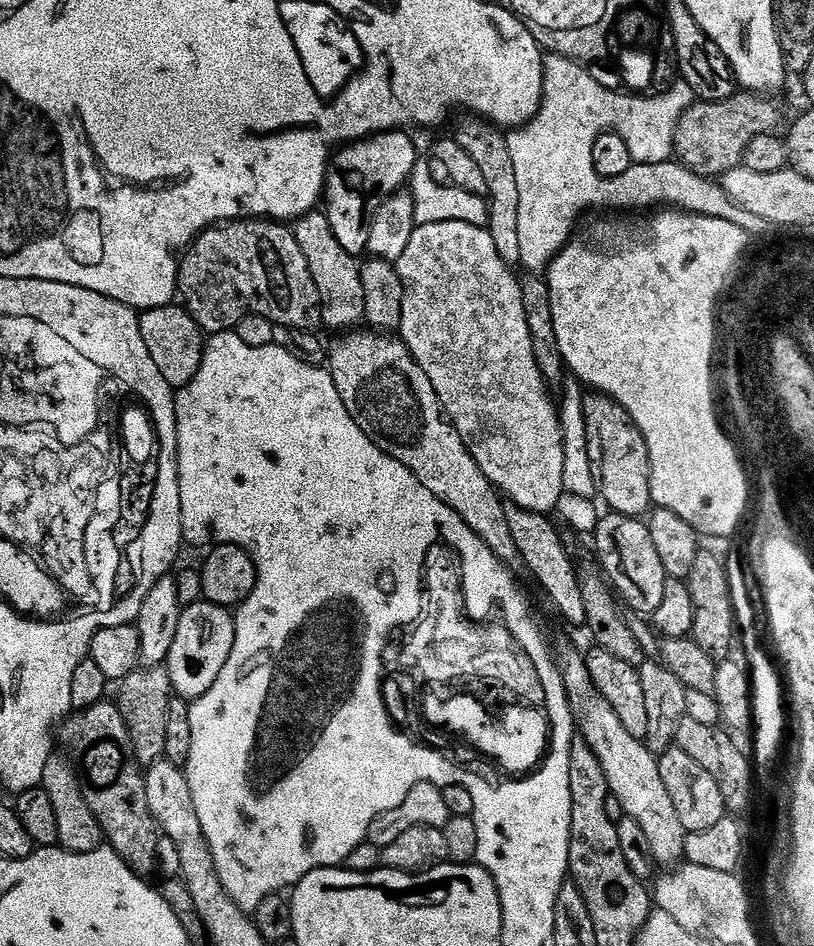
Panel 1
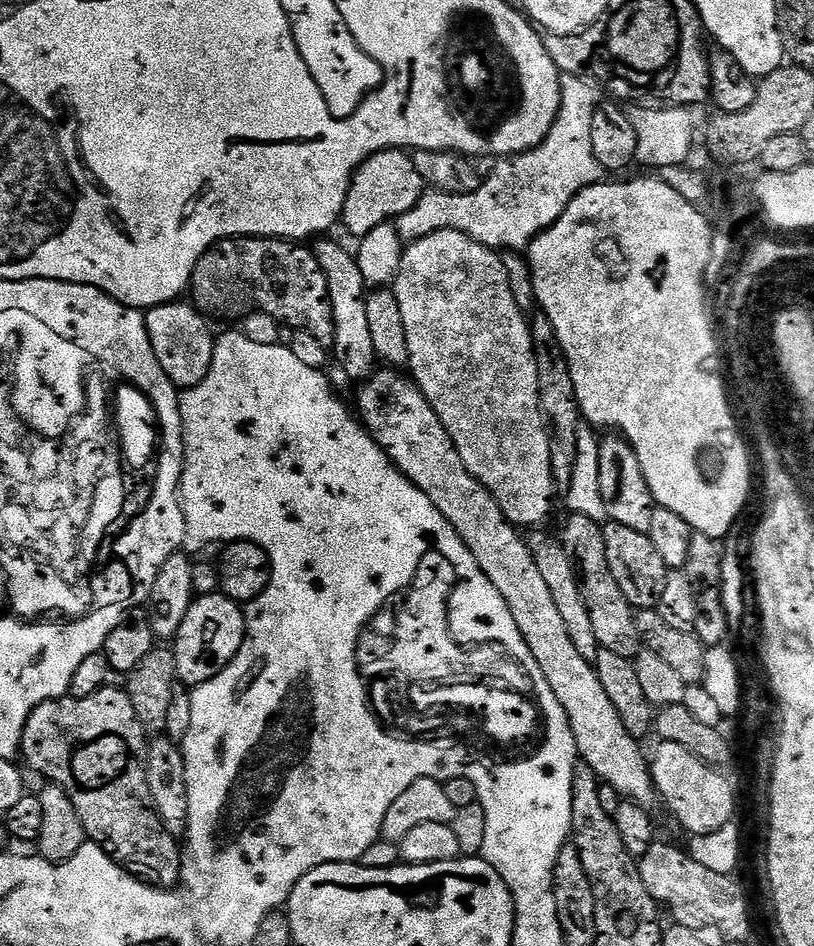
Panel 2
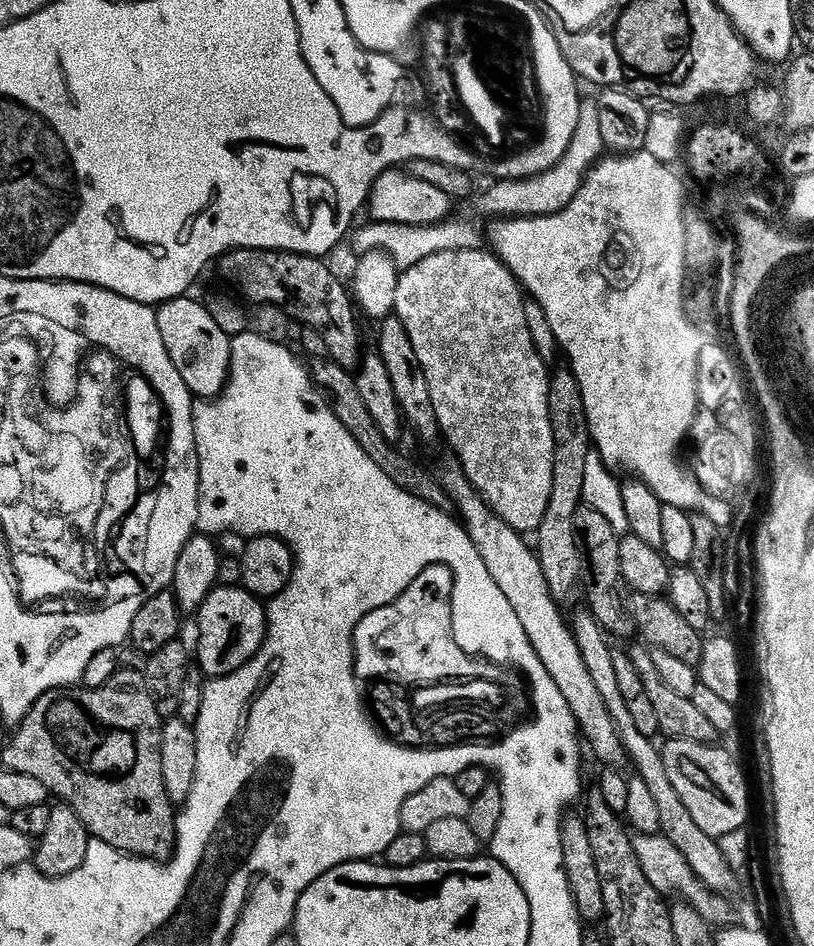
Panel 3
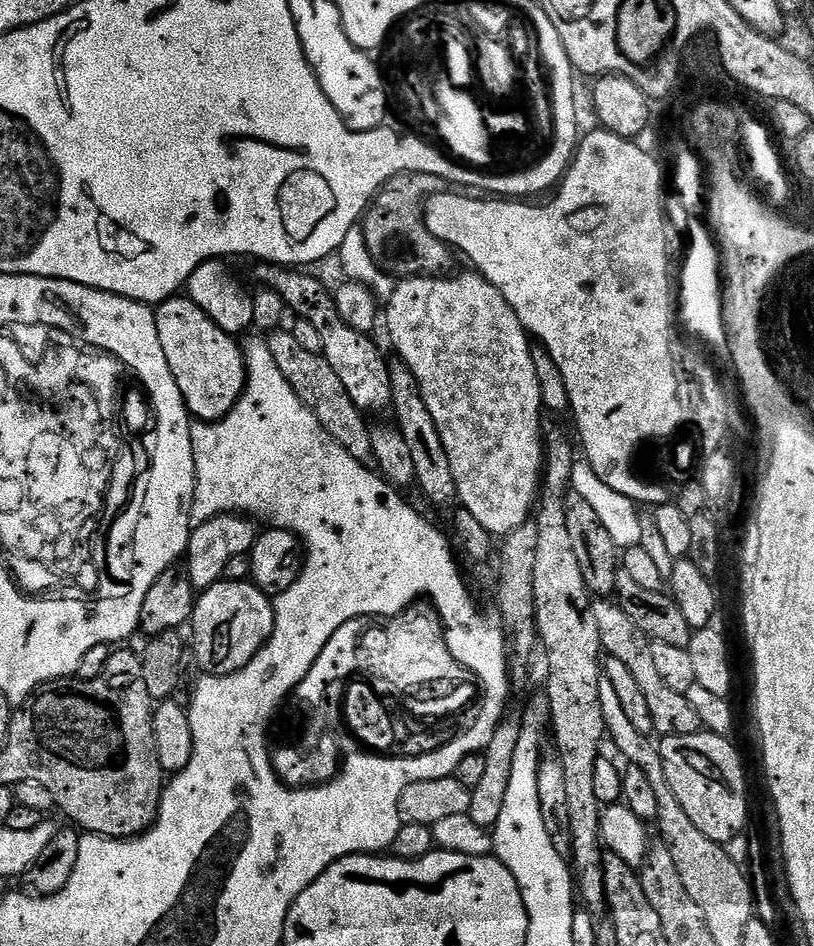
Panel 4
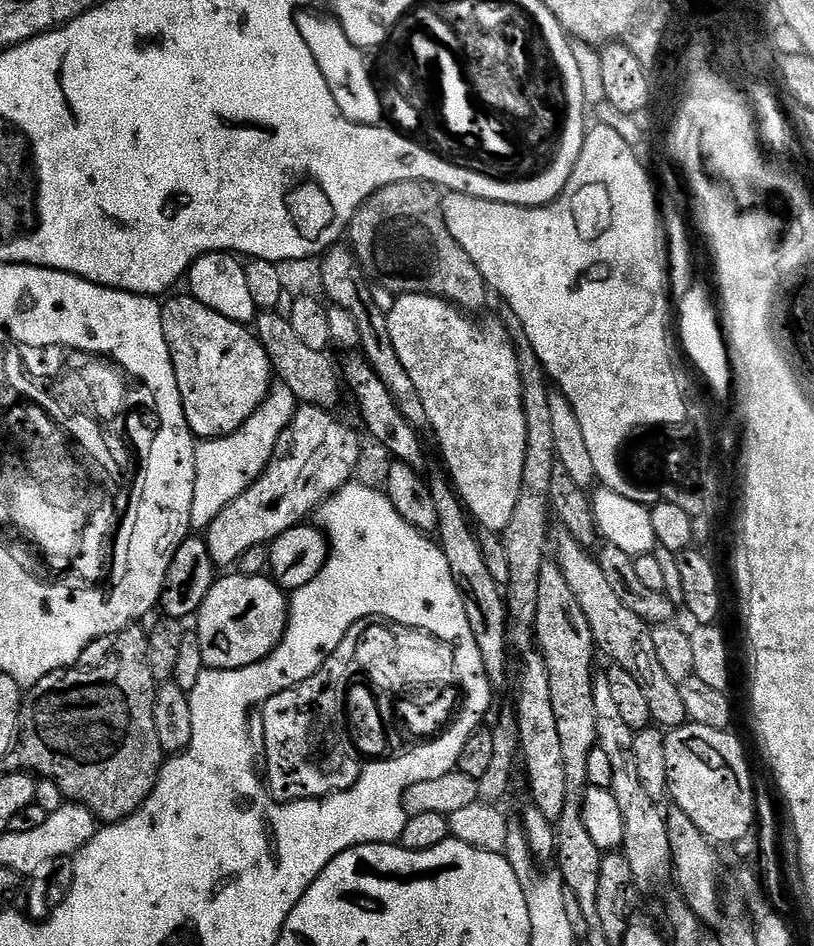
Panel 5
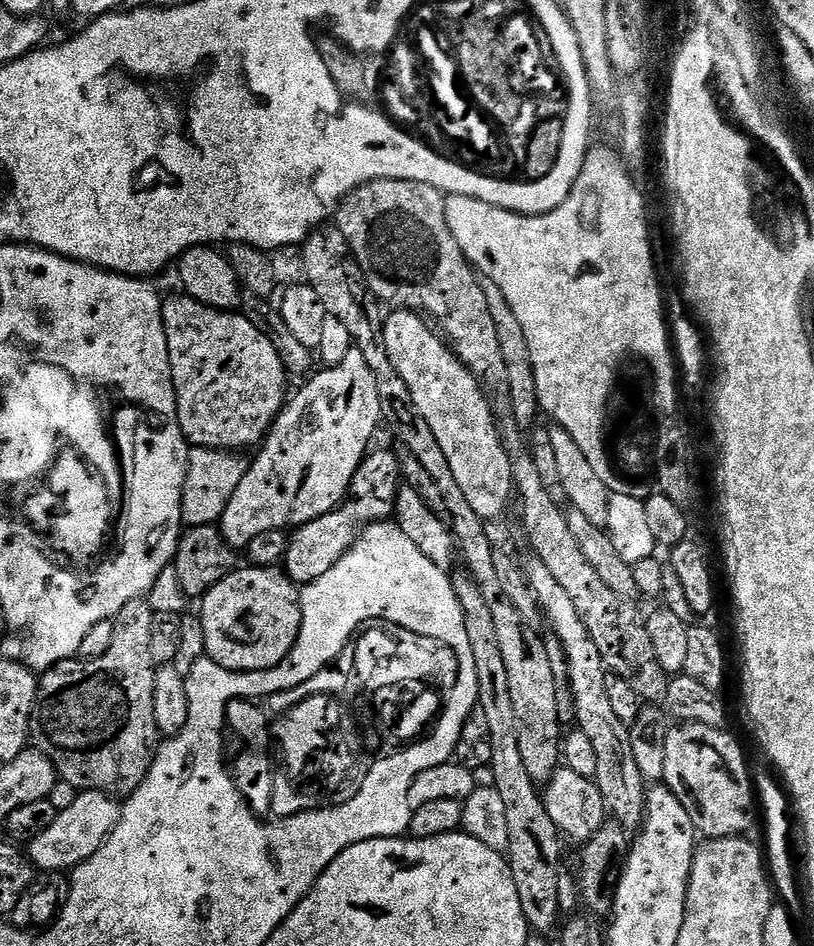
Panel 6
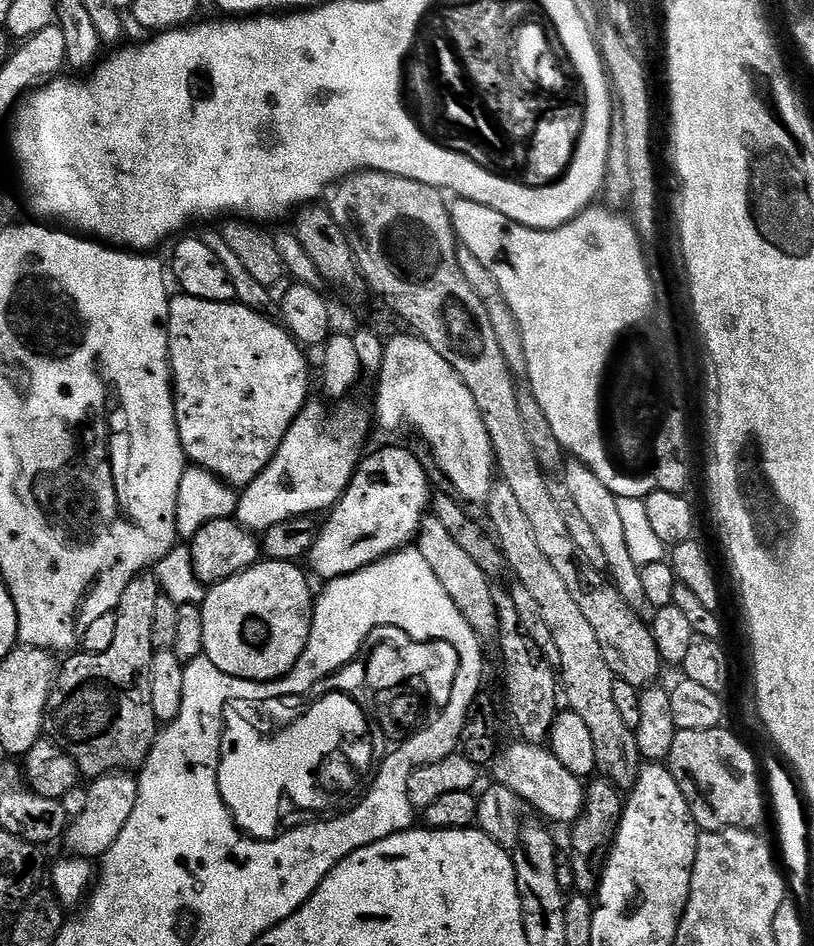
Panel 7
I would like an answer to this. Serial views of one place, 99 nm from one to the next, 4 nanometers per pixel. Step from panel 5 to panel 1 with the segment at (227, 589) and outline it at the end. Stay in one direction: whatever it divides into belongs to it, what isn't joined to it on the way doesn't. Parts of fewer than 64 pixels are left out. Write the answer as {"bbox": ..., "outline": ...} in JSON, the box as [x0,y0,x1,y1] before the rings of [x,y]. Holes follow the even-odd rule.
{"bbox":[166,602,236,702],"outline":[[[207,602],[187,605],[180,613],[178,634],[174,634],[174,646],[170,646],[166,661],[173,693],[187,702],[202,698],[202,694],[218,682],[226,658],[230,658],[230,650],[234,650],[235,637],[236,621],[229,609]]]}

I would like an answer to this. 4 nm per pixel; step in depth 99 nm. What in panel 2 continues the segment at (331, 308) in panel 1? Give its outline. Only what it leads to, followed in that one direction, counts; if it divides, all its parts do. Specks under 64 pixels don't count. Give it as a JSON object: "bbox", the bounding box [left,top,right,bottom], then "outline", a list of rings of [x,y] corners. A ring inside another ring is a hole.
{"bbox":[314,239,378,382],"outline":[[[317,239],[314,244],[314,251],[318,266],[322,266],[322,274],[326,274],[328,293],[332,299],[332,313],[336,322],[335,363],[337,360],[340,363],[341,370],[350,379],[356,380],[355,382],[366,381],[378,368],[378,357],[374,350],[374,341],[370,335],[370,321],[366,318],[370,285],[362,278],[362,270],[358,270],[356,258],[346,250],[342,250],[335,239]]]}

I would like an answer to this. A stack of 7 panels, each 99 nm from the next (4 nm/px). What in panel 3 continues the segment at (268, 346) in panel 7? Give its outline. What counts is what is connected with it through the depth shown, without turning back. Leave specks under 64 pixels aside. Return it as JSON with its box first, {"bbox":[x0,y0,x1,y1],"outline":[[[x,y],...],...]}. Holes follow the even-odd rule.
{"bbox":[154,299,232,402],"outline":[[[188,299],[167,300],[155,309],[154,314],[158,318],[158,331],[162,333],[166,354],[170,354],[170,362],[174,362],[178,374],[182,374],[182,382],[186,382],[193,397],[207,402],[215,400],[228,384],[232,342],[203,303]]]}

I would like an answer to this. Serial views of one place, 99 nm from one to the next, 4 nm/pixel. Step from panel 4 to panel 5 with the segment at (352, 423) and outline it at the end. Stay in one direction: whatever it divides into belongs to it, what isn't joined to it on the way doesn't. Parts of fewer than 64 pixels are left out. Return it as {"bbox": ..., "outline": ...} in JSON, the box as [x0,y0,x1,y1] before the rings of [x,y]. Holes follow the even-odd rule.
{"bbox":[254,310,342,409],"outline":[[[276,310],[261,311],[254,321],[254,331],[272,359],[272,371],[279,383],[287,386],[301,405],[315,404],[318,408],[335,409],[335,404],[340,400],[340,388],[342,392],[342,380],[328,352],[310,350],[310,346],[306,346],[306,342],[294,334],[294,326],[290,326],[287,315]]]}

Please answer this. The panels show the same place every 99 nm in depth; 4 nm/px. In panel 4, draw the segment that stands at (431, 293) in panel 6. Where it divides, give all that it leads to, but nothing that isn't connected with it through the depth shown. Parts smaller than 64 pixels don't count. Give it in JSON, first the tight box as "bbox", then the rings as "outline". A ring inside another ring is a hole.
{"bbox":[362,172,454,278],"outline":[[[404,172],[389,180],[376,194],[362,220],[371,263],[395,278],[439,277],[447,273],[454,252],[424,225],[424,202],[429,196],[445,191],[445,181],[434,174]]]}

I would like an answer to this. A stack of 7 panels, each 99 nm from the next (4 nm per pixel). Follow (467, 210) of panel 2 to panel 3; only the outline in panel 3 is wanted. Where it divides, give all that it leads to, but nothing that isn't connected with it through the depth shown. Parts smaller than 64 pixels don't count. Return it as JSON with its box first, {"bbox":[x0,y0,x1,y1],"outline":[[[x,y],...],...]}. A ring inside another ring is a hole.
{"bbox":[351,101,604,271],"outline":[[[585,101],[580,108],[578,128],[566,154],[551,170],[528,180],[502,180],[493,183],[476,202],[476,210],[488,220],[520,219],[526,216],[549,216],[569,205],[591,171],[592,165],[603,155],[604,143],[596,125],[596,105]],[[447,220],[430,227],[410,227],[405,224],[368,223],[360,229],[357,227],[351,235],[352,249],[359,256],[374,251],[386,251],[395,262],[399,271],[408,270],[418,262],[444,251],[479,250],[483,247],[484,238],[470,222]]]}

